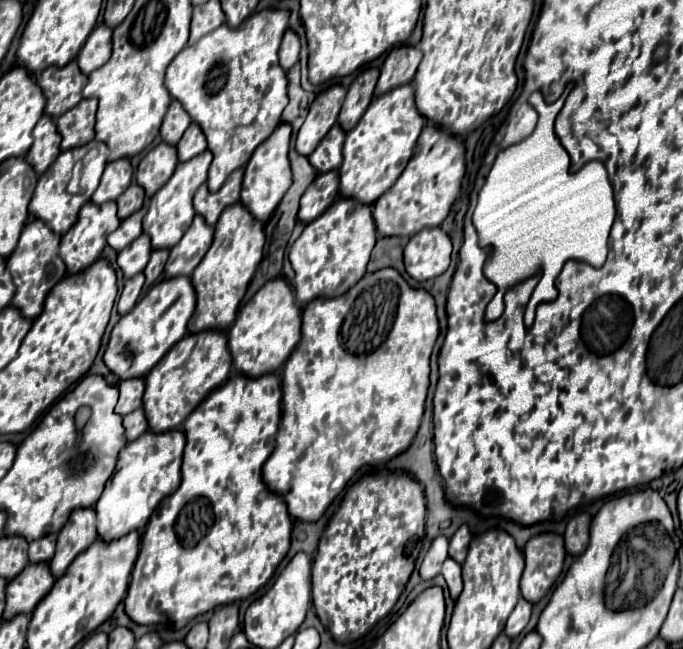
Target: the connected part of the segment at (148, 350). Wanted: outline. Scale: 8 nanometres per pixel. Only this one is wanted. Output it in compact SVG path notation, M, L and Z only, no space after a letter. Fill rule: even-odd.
M173 277L165 279L151 287L151 291L131 309L131 313L123 315L119 323L111 331L109 345L105 349L103 361L111 373L119 379L145 377L157 361L187 335L187 321L195 309L195 289L189 277Z

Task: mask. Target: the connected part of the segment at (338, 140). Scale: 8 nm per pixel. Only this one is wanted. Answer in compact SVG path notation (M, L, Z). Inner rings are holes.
M339 123L331 127L331 131L319 141L315 151L309 155L309 163L319 171L327 173L341 165L341 147L345 141L345 131Z

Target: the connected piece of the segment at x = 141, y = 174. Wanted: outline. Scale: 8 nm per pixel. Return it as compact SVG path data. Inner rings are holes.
M167 143L155 145L139 163L135 179L145 189L145 195L151 197L155 191L159 191L169 177L173 175L177 167L177 149Z

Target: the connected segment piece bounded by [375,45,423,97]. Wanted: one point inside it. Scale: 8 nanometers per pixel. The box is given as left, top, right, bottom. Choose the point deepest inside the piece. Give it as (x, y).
(400, 66)

